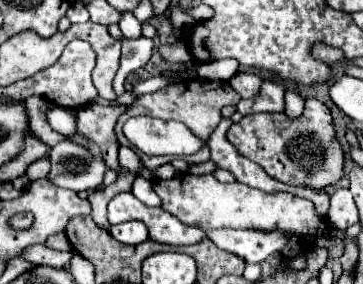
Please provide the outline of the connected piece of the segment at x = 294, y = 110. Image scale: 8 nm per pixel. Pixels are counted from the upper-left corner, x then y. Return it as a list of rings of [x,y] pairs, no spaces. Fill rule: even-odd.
[[[288,90],[286,92],[286,114],[290,116],[290,120],[300,118],[302,110],[304,110],[304,100],[294,90]]]

